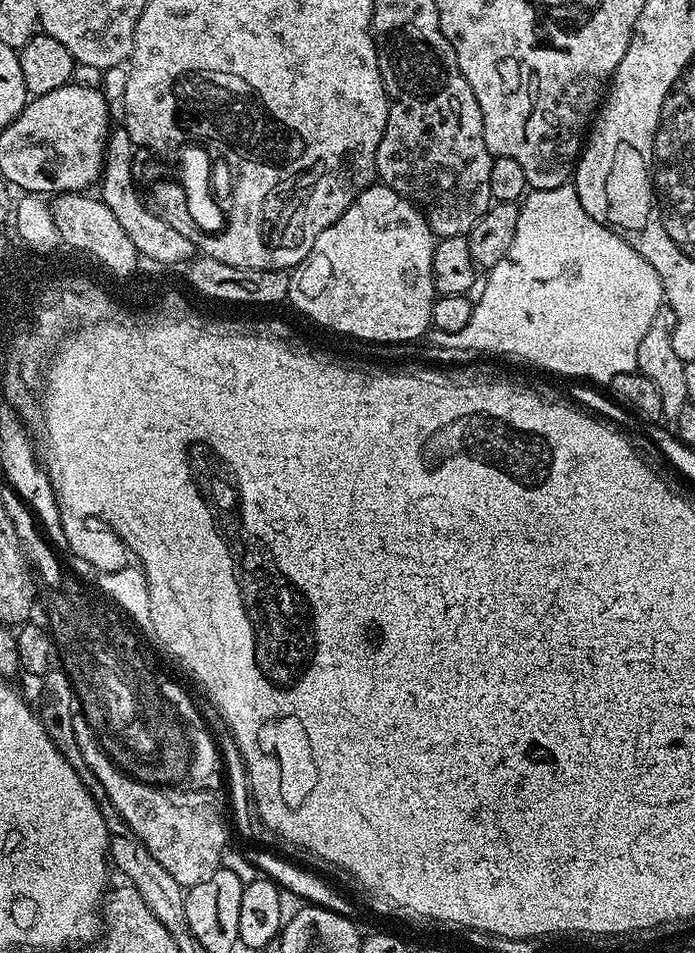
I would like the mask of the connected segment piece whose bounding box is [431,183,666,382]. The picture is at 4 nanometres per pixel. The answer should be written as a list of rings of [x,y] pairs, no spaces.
[[[571,183],[558,186],[554,190],[532,190],[523,197],[518,214],[518,230],[514,230],[514,242],[510,242],[510,250],[506,250],[506,258],[502,262],[495,264],[487,273],[488,281],[484,284],[484,289],[480,292],[480,297],[475,297],[470,322],[462,326],[462,330],[445,333],[433,331],[432,340],[440,344],[443,340],[448,340],[452,348],[465,348],[472,352],[505,352],[508,356],[521,356],[524,360],[529,360],[532,364],[537,364],[540,368],[545,368],[548,372],[557,372],[560,376],[585,376],[588,380],[601,380],[607,382],[614,379],[618,374],[637,371],[636,359],[638,358],[638,346],[642,343],[642,338],[657,323],[656,315],[660,312],[660,304],[665,303],[664,287],[650,262],[638,254],[630,245],[607,228],[604,224],[599,224],[586,210],[582,210],[582,202],[578,202],[578,194]]]

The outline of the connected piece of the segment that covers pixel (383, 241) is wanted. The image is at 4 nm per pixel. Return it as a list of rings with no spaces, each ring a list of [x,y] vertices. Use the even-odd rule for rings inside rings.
[[[374,183],[366,190],[362,190],[362,194],[358,194],[356,201],[346,210],[346,214],[342,214],[342,218],[338,218],[338,222],[334,222],[334,226],[326,226],[326,230],[322,230],[322,234],[314,238],[314,246],[310,246],[310,254],[306,254],[304,261],[291,269],[288,278],[287,303],[293,304],[302,315],[309,316],[314,323],[321,324],[324,328],[333,328],[344,336],[353,336],[356,340],[373,340],[376,344],[404,344],[407,340],[416,340],[424,331],[425,333],[429,331],[432,323],[432,307],[438,295],[432,277],[436,241],[437,237],[433,236],[424,213],[411,200],[390,190],[385,184]]]

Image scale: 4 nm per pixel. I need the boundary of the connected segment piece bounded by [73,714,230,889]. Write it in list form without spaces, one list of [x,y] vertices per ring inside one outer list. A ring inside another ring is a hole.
[[[76,714],[73,720],[78,747],[82,750],[90,770],[98,781],[102,782],[102,787],[116,812],[176,882],[182,884],[185,889],[190,889],[207,878],[214,869],[221,867],[223,852],[230,844],[228,828],[224,825],[215,802],[207,796],[206,791],[199,791],[195,797],[186,792],[169,791],[166,788],[152,792],[150,785],[135,780],[108,757],[84,715]]]

